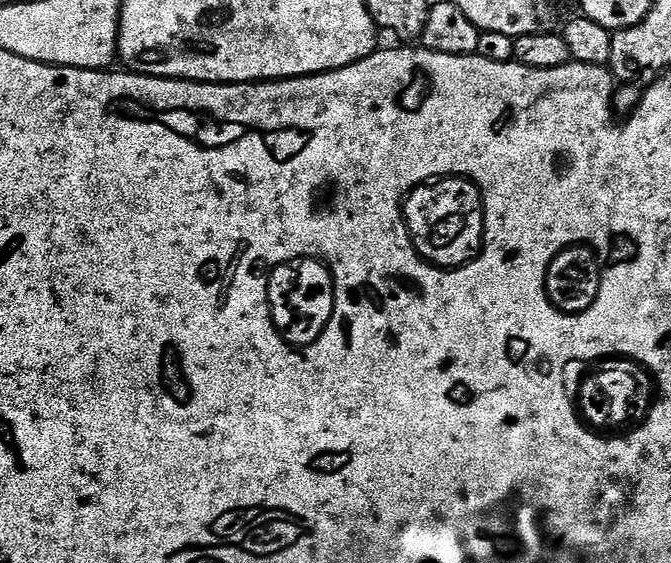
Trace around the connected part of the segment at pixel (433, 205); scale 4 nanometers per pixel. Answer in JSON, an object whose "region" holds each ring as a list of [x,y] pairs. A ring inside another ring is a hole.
{"region":[[[434,174],[408,191],[402,201],[402,211],[406,230],[414,238],[411,248],[421,260],[435,264],[444,276],[468,272],[470,262],[488,252],[488,196],[484,196],[484,184],[476,176]]]}

